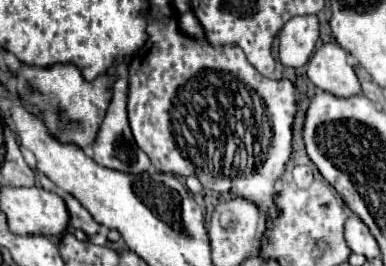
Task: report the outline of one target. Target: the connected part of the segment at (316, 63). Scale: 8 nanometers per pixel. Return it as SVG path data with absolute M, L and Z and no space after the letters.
M334 42L320 46L320 50L308 60L306 68L312 84L324 92L340 98L362 94L354 68L346 60L346 50Z

